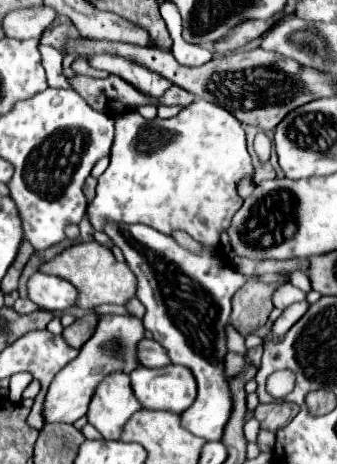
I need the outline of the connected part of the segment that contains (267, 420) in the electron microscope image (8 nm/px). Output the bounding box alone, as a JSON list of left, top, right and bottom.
[254,401,298,433]

